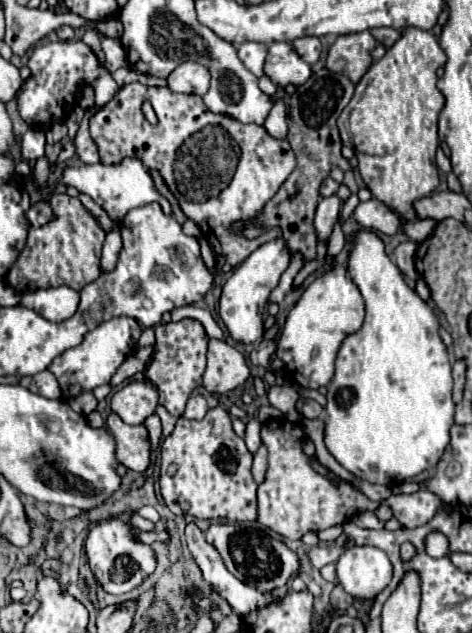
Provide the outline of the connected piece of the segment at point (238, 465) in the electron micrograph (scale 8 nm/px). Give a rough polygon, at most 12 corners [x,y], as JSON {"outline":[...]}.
{"outline":[[224,408],[162,442],[174,514],[256,520],[252,454]]}

